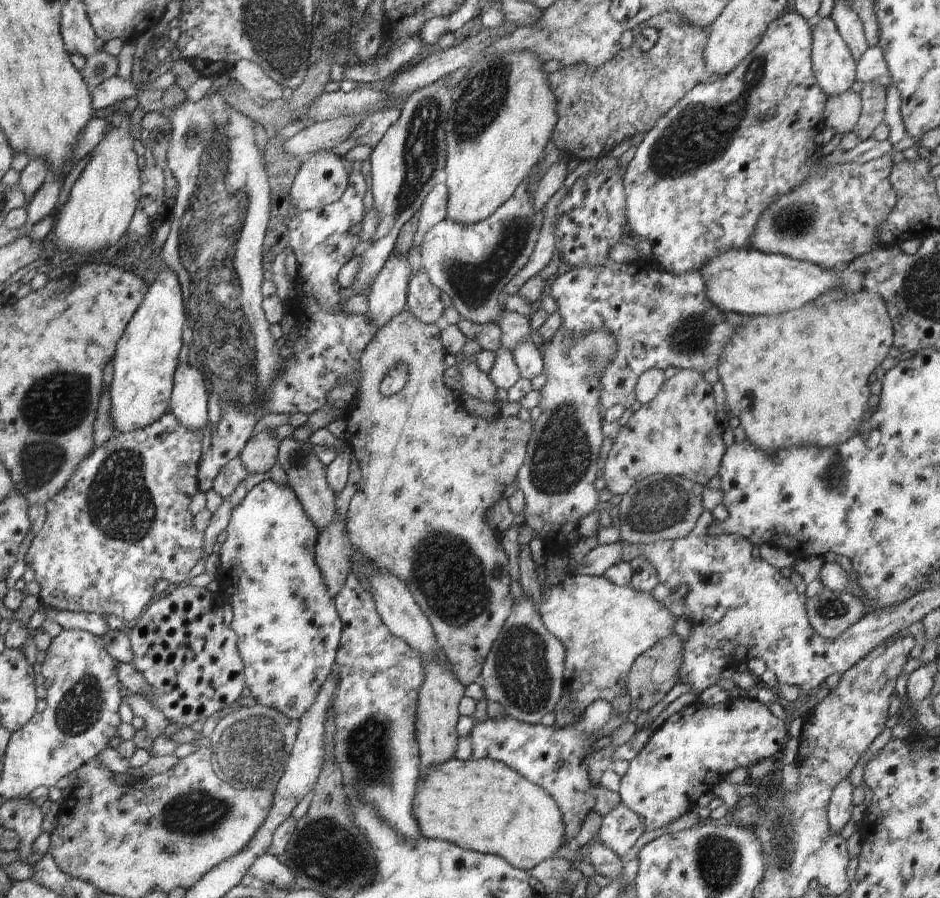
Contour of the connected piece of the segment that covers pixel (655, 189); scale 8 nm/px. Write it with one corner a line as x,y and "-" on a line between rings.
796,11
780,15
773,20
764,36
760,39
758,46
745,56
729,73
725,75
713,75
706,82
699,82
690,89
666,114
663,114
658,122
645,135
638,146
633,159
623,168
623,187
625,188
625,211
626,220
634,233
639,234
641,239
646,239
651,244
653,260
658,262
658,267
664,271
682,274
690,271
698,271
699,268
710,258
726,252
730,249
750,248
750,236
753,235
756,223
764,209
773,203
775,198
786,194
791,188
803,183
806,175
809,175
816,167
824,165
835,165
849,163
858,160
862,154
868,152
870,160
876,160
886,153
892,152
892,143
889,139
876,141
873,138
860,142
855,148
849,151
842,151
836,148
825,157
820,156
821,146
814,141
816,135
822,132
825,127
824,109
827,101
825,92
818,86
814,76
813,64
811,61
811,48
813,34
810,31
810,21
806,20

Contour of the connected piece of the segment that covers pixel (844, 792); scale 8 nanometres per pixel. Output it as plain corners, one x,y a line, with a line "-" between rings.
848,777
843,778
835,787
829,800
828,820
831,829
840,833
842,828
852,822
854,806
851,798
855,787
850,783

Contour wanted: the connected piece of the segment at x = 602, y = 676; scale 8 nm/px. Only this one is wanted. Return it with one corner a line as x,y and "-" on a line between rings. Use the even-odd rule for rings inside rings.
552,570
546,574
546,583
541,585
541,601
539,615
542,622
560,642
565,650
565,682
564,698
560,705
556,705
554,726
562,728
567,724
574,724
583,710
595,700
606,700
611,706
612,715
608,722
595,735
595,740
611,734
628,721
628,713
634,708
628,697
627,678
634,661
643,652
652,648
659,640
678,631
678,618
675,618
659,601
654,600
650,593
634,590
630,584
618,586
610,582
604,575
591,577
590,575
570,575

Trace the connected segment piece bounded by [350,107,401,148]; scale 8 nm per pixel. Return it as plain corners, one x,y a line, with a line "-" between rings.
398,107
372,113
354,129
350,138
356,138
358,145
374,148
390,126
399,119
400,113
401,110

